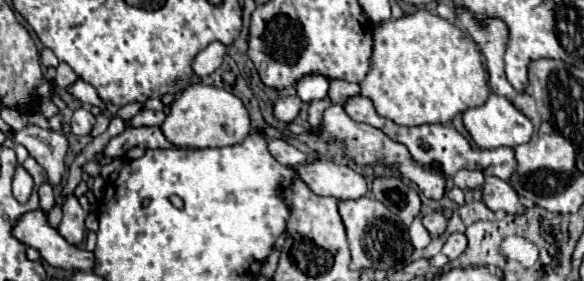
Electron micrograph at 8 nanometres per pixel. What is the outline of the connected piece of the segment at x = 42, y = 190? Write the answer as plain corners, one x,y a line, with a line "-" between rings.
45,180
41,186
39,186
39,198
41,198
41,208
43,212
49,212
55,204
55,194
53,194
53,186
49,184
49,180

